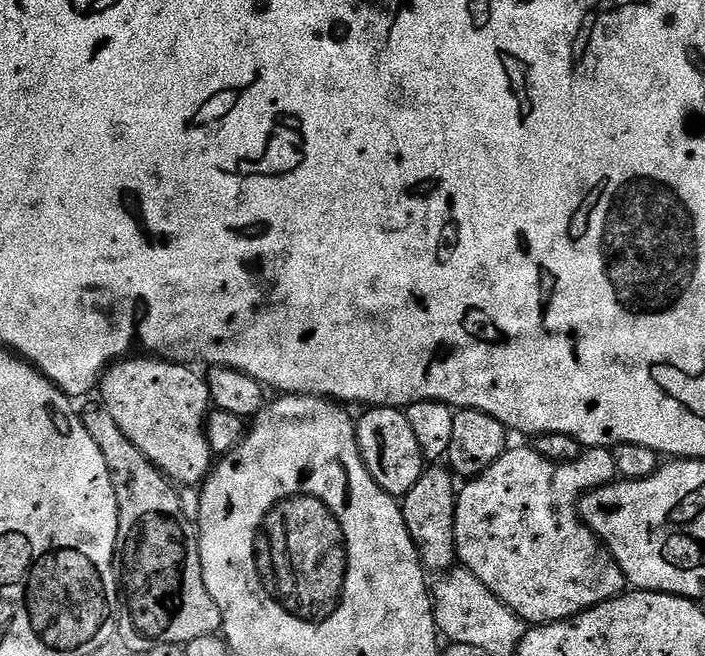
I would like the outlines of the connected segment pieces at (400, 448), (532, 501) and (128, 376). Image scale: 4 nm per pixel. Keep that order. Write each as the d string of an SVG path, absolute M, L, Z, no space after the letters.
M369 407L364 417L356 420L356 437L362 454L362 462L366 462L366 470L370 470L370 478L386 490L386 494L403 498L410 490L414 490L414 482L422 478L426 461L422 454L422 446L418 446L418 437L410 427L407 411L398 408Z
M509 447L498 458L498 462L494 462L494 466L487 468L480 476L471 477L465 483L468 485L465 488L463 485L459 489L456 498L456 525L454 526L457 561L463 567L468 568L470 574L474 574L474 578L478 578L478 582L482 582L482 586L486 586L486 590L490 590L490 594L494 594L494 598L501 600L516 617L524 621L525 625L528 626L553 624L559 620L569 620L569 618L578 615L580 612L585 612L602 602L614 599L615 596L623 596L626 591L624 571L618 566L616 559L608 553L608 549L605 548L604 543L580 519L580 498L596 488L606 487L616 479L617 474L616 467L614 466L614 458L611 451L607 448L590 448L581 451L580 456L574 462L555 464L546 458L542 458L542 454L538 454L535 447Z
M125 358L116 361L100 378L98 393L102 399L102 407L110 410L114 422L146 458L152 461L155 468L160 469L169 480L177 485L199 485L214 467L214 453L206 431L206 421L213 407L212 395L208 389L208 381L203 375L195 372L195 367L184 362L173 362L159 358Z

